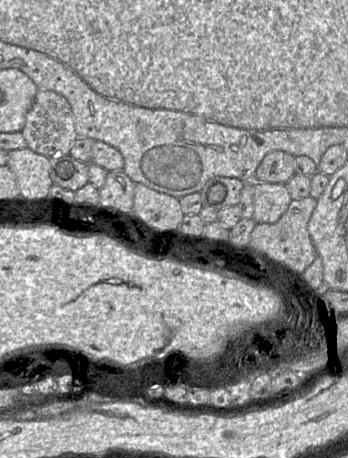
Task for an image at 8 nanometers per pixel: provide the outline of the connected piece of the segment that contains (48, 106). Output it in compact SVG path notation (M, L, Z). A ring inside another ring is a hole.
M38 90L35 101L26 115L25 126L21 133L27 143L27 147L37 154L47 158L68 155L77 139L74 116L70 104L56 92Z

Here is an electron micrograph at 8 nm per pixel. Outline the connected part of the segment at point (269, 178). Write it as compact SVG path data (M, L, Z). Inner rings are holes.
M275 150L267 153L254 174L254 181L285 184L295 174L295 156Z

